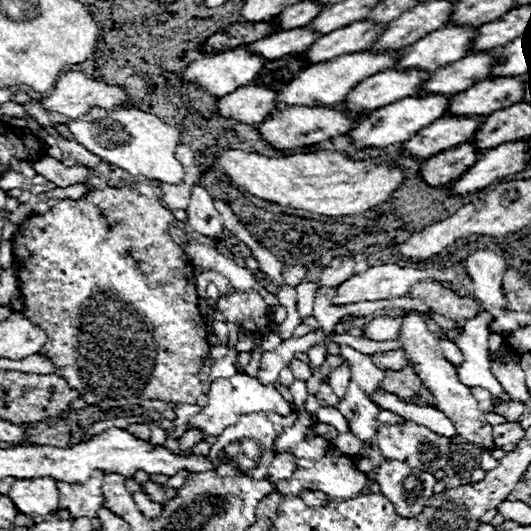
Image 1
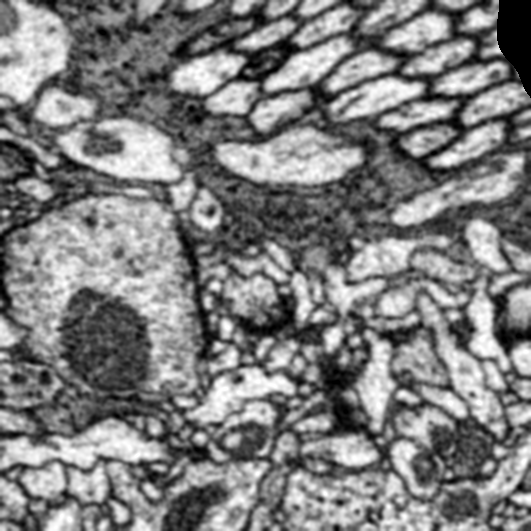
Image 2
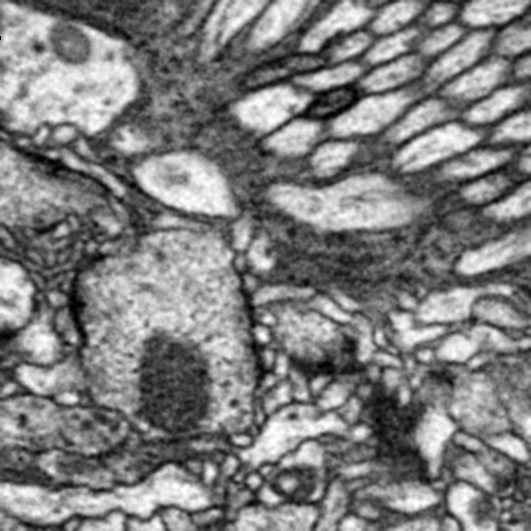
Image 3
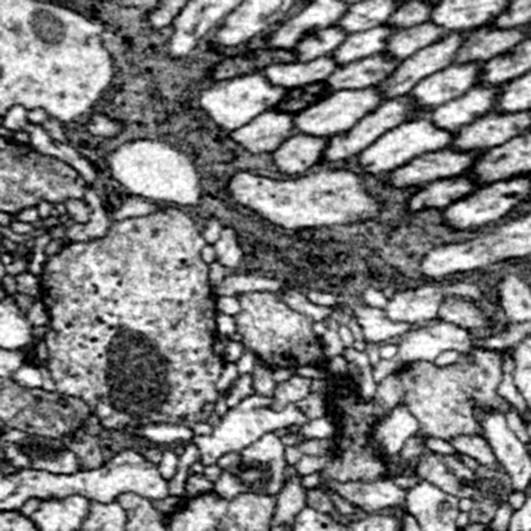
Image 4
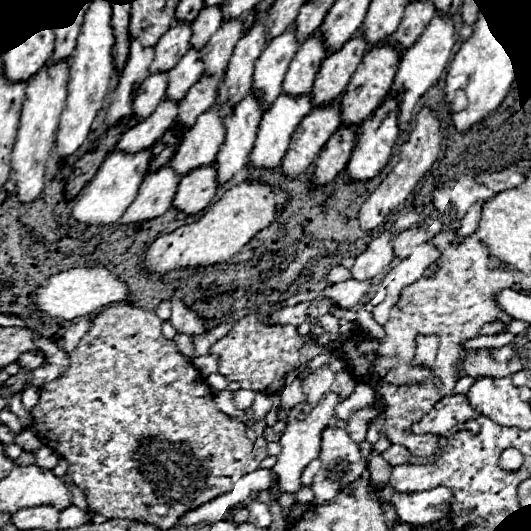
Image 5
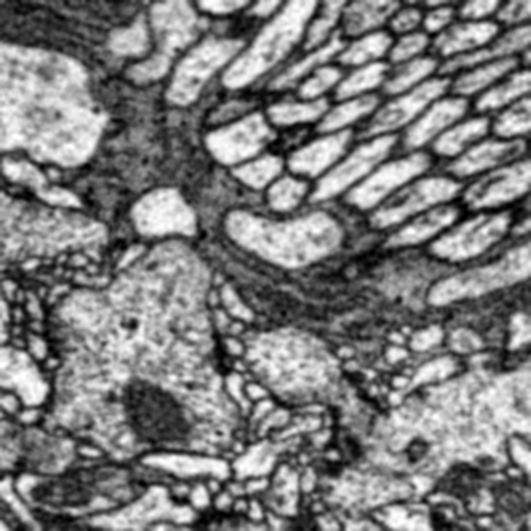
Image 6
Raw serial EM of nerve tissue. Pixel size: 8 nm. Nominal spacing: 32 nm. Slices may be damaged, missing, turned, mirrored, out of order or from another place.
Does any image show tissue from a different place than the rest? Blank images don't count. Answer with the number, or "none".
none

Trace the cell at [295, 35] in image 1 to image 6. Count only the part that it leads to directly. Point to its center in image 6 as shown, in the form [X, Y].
[282, 115]

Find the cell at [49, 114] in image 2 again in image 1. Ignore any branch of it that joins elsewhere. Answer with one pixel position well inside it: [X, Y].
[75, 94]

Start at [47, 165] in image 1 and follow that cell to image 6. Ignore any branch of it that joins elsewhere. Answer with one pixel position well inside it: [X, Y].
[77, 261]

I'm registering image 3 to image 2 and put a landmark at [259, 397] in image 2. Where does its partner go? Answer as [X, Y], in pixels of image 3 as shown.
[313, 437]

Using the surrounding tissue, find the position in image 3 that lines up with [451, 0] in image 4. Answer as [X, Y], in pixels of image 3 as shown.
[472, 1]

